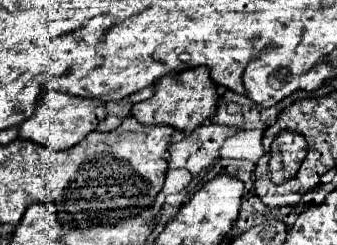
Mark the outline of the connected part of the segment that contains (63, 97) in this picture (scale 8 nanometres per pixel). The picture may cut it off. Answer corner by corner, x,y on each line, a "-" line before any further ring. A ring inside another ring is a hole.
49,91
45,93
39,109
25,123
19,125
19,139
47,145
53,151
63,151
77,145
87,133
91,133
97,127
97,123
103,117
105,117
105,107
99,99
83,99
59,91

